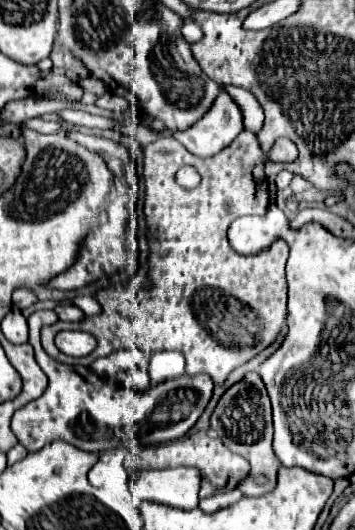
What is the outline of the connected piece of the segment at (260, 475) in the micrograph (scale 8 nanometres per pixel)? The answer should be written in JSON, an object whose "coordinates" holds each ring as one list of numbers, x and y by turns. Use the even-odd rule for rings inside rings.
{"coordinates":[[265,410,265,426,261,426,261,434,257,434,257,442,233,442,233,438,229,438,229,434,225,434,225,430,221,430,221,418,217,418,217,414,211,416,211,428,219,434,223,444,231,452,243,456,251,464,249,474,241,480,241,484,237,488,245,496,263,496,263,494,271,492,277,482,279,462,271,448,273,424,271,424,269,410]]}

